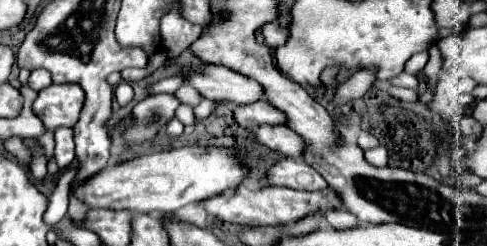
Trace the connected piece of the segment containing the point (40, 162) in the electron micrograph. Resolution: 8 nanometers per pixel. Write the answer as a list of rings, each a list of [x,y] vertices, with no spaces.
[[[35,153],[29,169],[31,169],[33,177],[35,177],[37,181],[41,181],[41,179],[47,175],[47,159],[45,159],[45,155],[43,155],[43,153]]]

